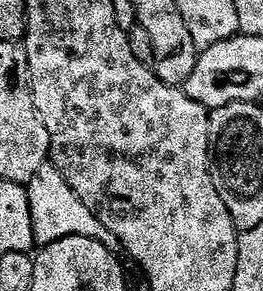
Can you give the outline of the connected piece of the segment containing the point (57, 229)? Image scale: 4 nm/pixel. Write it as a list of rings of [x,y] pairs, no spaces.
[[[53,164],[43,166],[33,180],[26,185],[26,188],[29,196],[29,208],[33,216],[33,236],[40,247],[53,244],[57,240],[65,240],[65,236],[85,236],[86,238],[96,238],[110,250],[118,251],[120,249],[117,236],[113,236],[113,232],[109,232],[105,228],[105,224],[101,224],[101,220],[97,220],[97,216],[93,216],[93,212],[89,212],[89,208],[85,208],[85,204],[81,204],[77,192],[73,192],[73,188],[69,188],[65,176],[61,176],[61,172]]]

